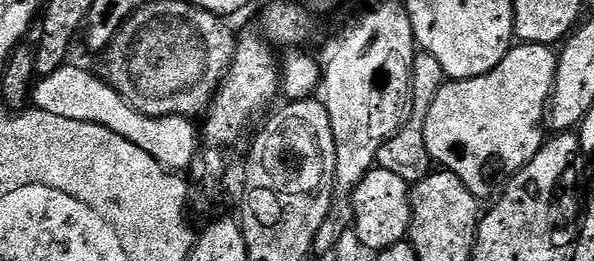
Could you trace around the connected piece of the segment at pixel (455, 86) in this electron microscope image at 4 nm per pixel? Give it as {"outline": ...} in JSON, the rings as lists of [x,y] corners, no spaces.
{"outline":[[[520,43],[512,47],[501,63],[489,70],[489,74],[444,83],[433,98],[425,118],[423,137],[432,161],[440,169],[457,174],[457,178],[465,182],[465,186],[475,197],[484,198],[483,196],[489,195],[491,191],[494,193],[500,181],[520,172],[543,149],[545,117],[551,90],[555,87],[556,63],[557,52],[554,47]]]}

